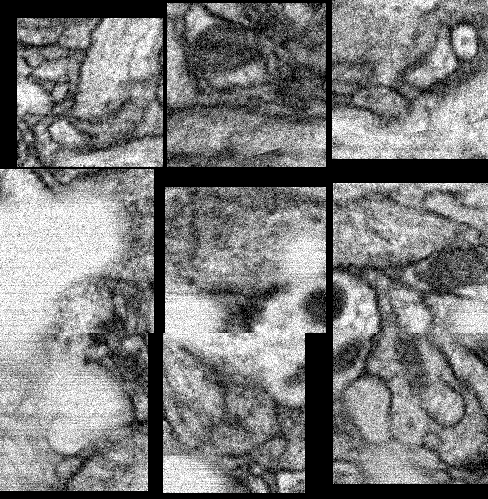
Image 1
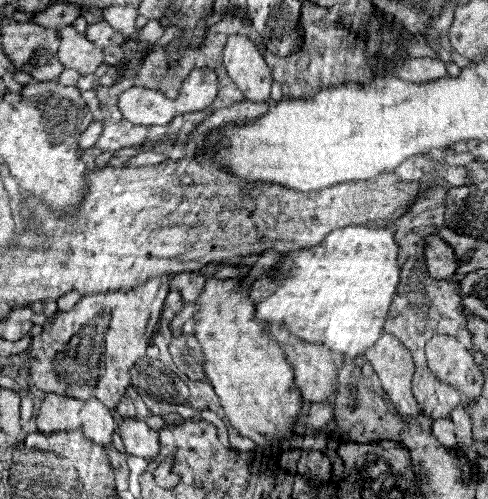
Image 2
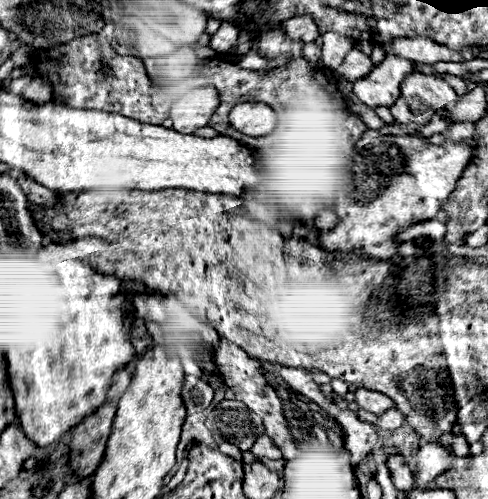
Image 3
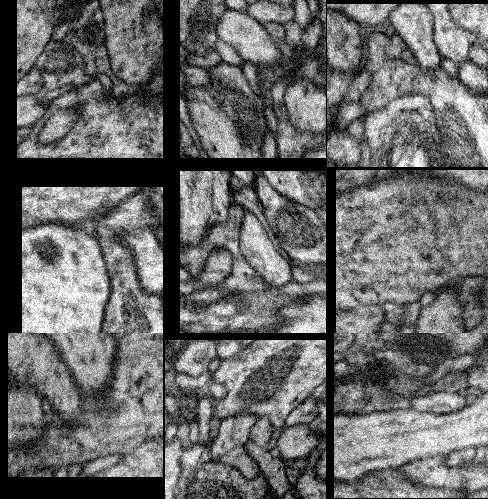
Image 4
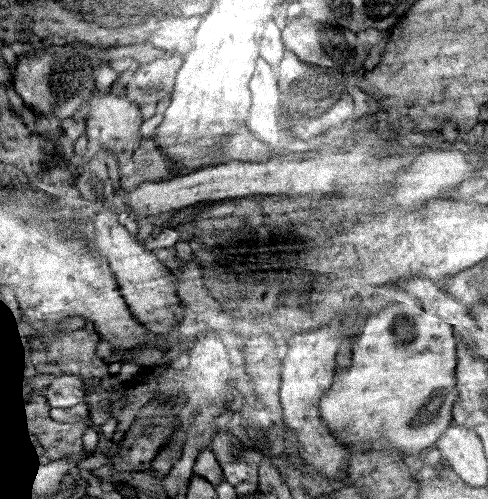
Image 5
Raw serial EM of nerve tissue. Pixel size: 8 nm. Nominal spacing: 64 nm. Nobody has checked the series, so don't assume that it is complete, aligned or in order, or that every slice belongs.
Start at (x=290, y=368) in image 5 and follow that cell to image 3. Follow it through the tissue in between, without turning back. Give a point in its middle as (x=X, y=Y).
(x=137, y=461)

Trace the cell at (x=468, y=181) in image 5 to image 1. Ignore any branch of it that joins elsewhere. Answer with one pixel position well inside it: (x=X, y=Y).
(x=415, y=200)

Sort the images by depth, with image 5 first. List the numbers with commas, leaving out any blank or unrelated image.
5, 1, 4, 2, 3

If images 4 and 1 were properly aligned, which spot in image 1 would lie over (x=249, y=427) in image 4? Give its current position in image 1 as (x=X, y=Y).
(x=13, y=406)

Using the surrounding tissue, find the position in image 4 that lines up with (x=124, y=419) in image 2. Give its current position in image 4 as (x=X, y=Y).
(x=288, y=427)

